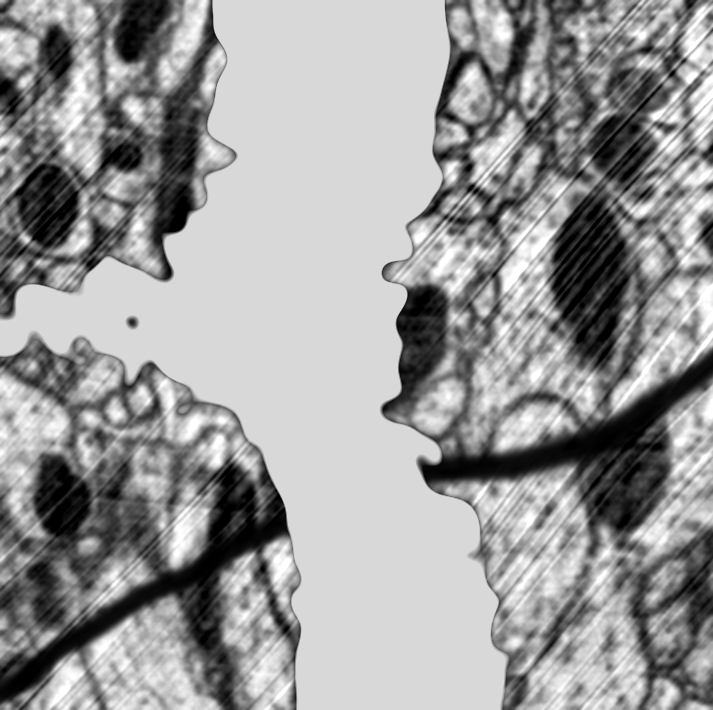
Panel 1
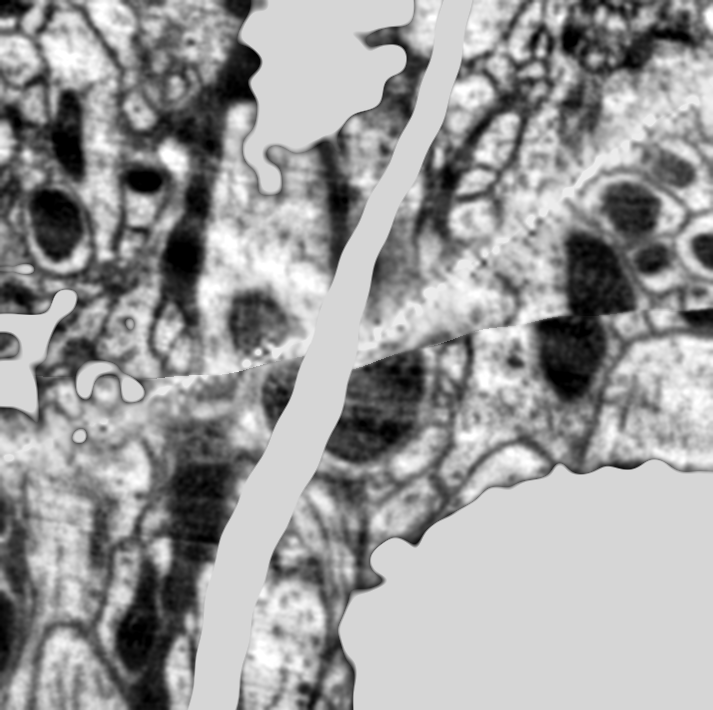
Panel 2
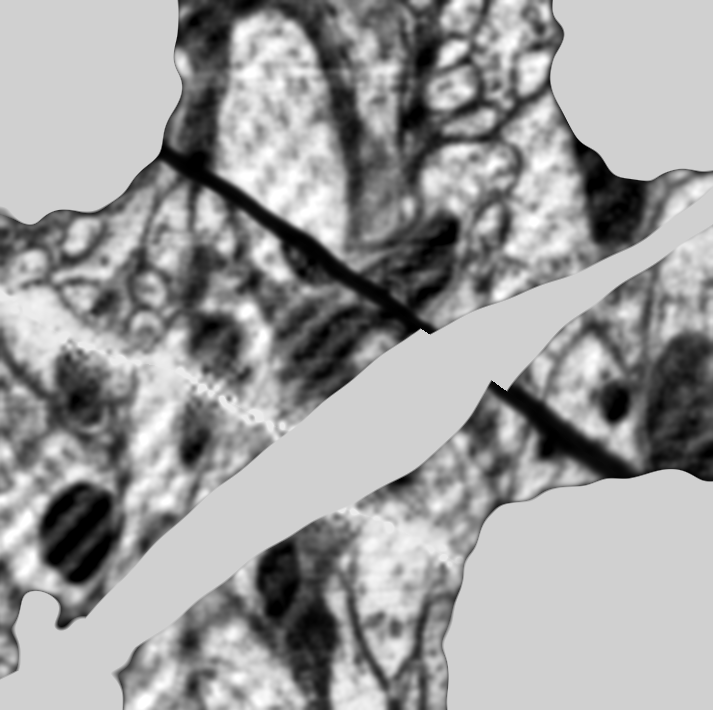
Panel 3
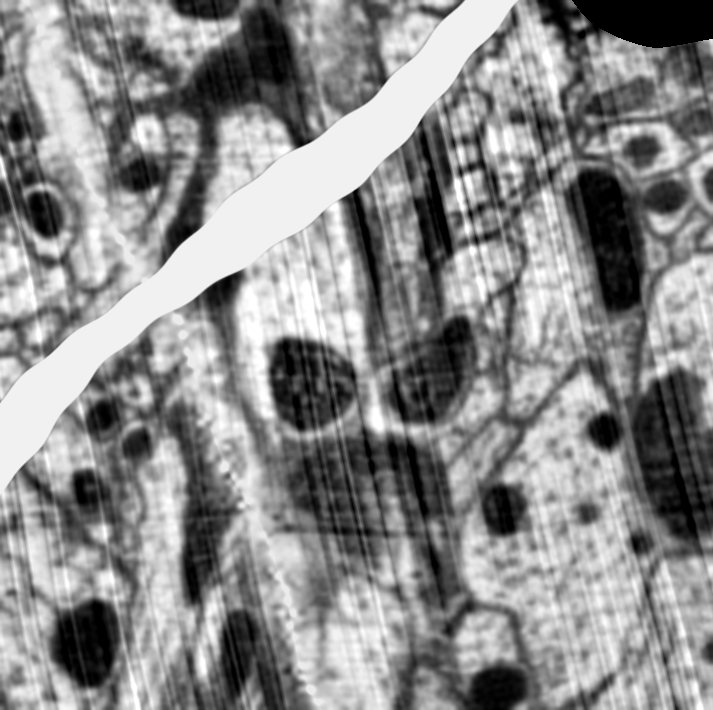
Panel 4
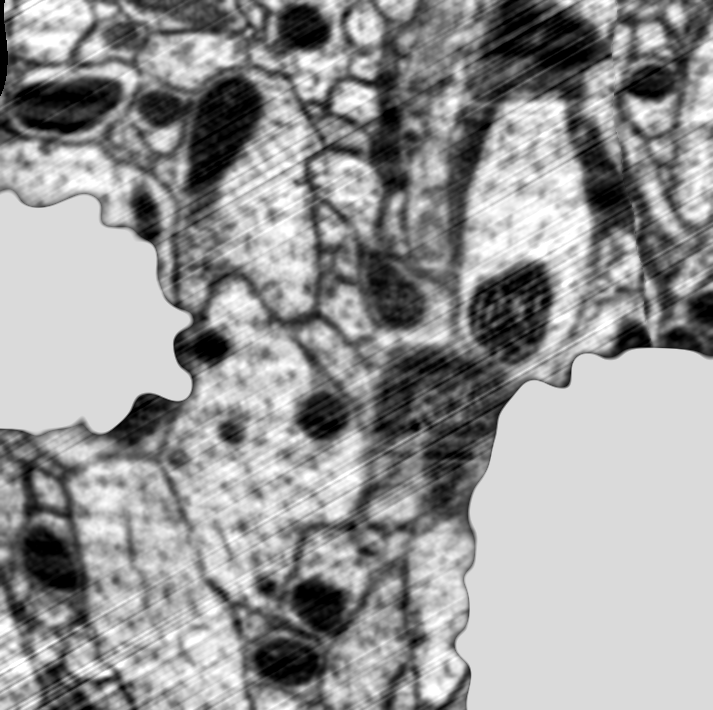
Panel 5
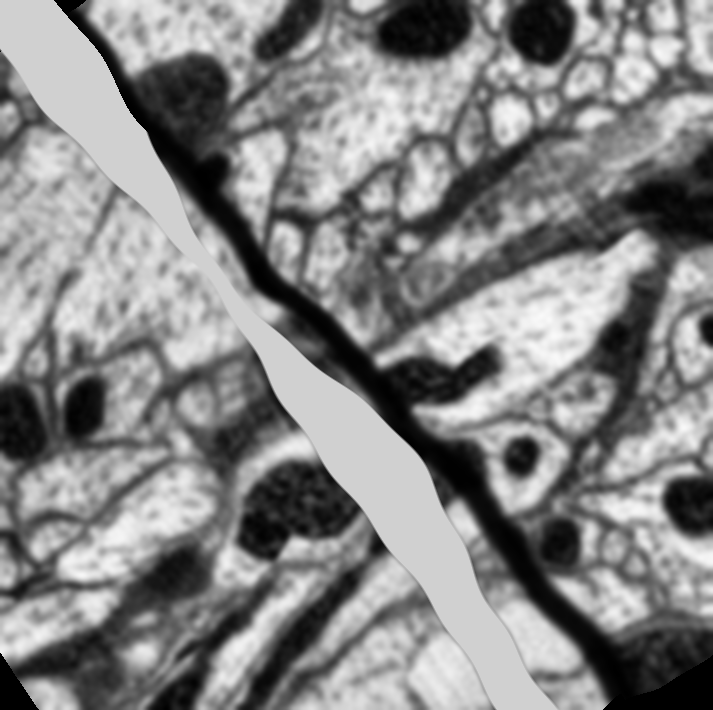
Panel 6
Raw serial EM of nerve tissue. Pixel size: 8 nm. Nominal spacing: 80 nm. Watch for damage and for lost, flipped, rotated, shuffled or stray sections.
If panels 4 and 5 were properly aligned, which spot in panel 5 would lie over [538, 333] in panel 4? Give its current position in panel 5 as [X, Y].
[287, 248]

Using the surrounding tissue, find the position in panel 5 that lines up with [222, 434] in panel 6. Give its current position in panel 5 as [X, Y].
[421, 510]

